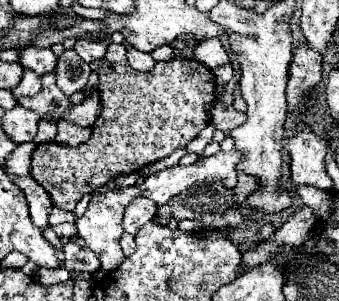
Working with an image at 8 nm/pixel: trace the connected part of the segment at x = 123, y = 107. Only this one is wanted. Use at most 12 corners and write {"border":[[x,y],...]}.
{"border":[[198,60],[98,68],[80,146],[38,144],[30,176],[72,212],[108,180],[188,146],[216,78]]}

